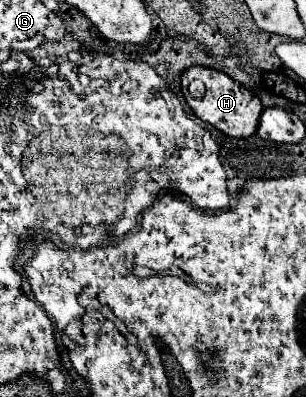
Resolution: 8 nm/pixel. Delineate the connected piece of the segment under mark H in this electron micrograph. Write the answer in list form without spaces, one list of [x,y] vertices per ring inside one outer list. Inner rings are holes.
[[[193,65],[193,67],[185,69],[183,75],[181,75],[181,91],[183,91],[185,101],[189,103],[189,107],[191,107],[205,123],[213,125],[215,129],[223,131],[223,133],[229,135],[229,137],[237,137],[237,139],[249,137],[249,135],[253,135],[253,133],[257,131],[257,127],[259,127],[259,117],[261,117],[261,113],[263,113],[261,101],[257,99],[257,95],[255,95],[253,91],[245,89],[239,81],[231,79],[227,73],[221,73],[221,71],[209,69],[209,67],[201,67],[201,65]],[[193,79],[199,79],[199,81],[205,83],[205,95],[203,95],[203,99],[191,97],[191,93],[189,93],[187,87],[189,87],[189,83],[191,83]]]

